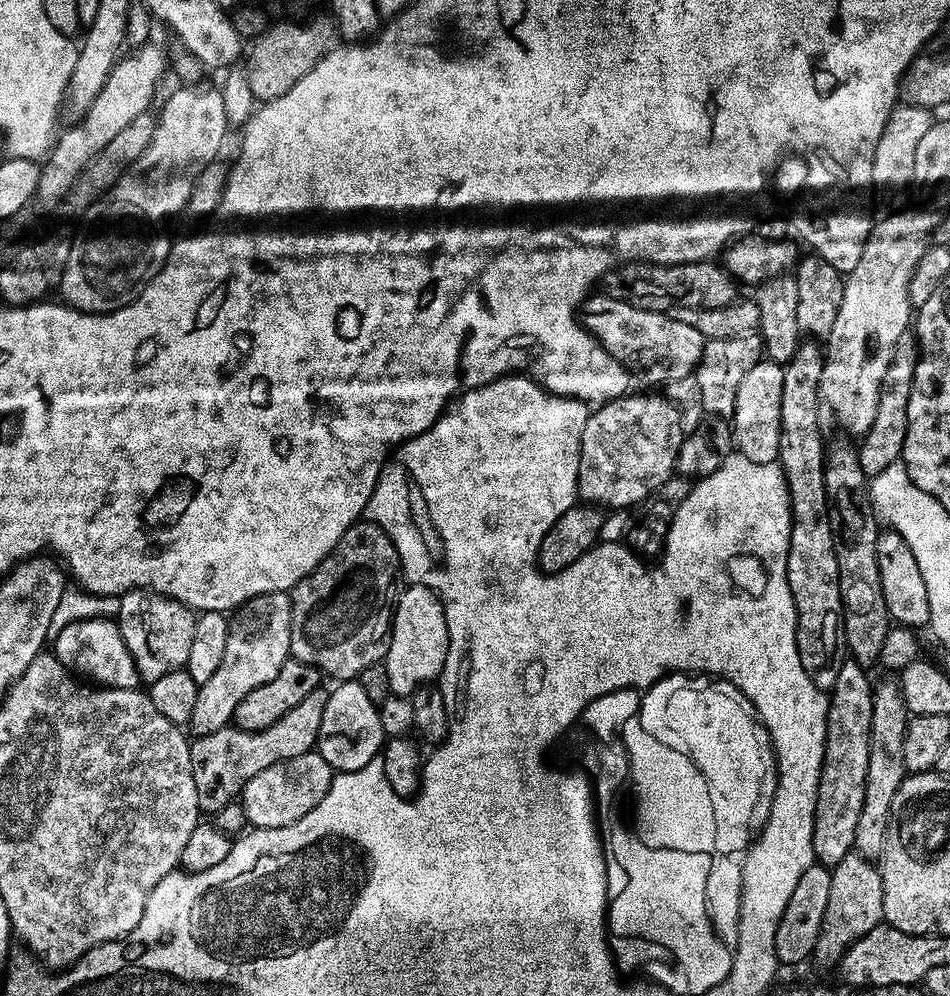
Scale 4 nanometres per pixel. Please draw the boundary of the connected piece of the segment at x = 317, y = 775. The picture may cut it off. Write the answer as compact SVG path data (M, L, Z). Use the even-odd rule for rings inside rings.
M313 750L298 754L298 758L266 766L266 770L258 770L258 774L254 774L250 782L246 782L238 800L244 805L246 818L252 828L290 826L298 822L298 818L306 818L306 814L310 814L310 810L314 810L314 806L318 806L318 802L326 798L326 790L330 790L333 775L330 763L317 750Z

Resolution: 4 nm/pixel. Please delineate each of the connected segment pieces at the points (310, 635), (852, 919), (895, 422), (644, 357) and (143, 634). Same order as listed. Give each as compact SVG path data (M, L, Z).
M353 524L346 530L336 549L291 589L291 659L310 662L310 666L314 666L325 677L333 676L333 681L336 682L356 680L360 672L366 670L366 666L381 663L388 654L388 641L392 635L394 593L397 591L396 576L398 580L401 572L400 559L392 545L392 539L377 524Z
M850 851L842 862L832 868L830 878L830 902L826 902L826 918L822 918L822 930L814 953L815 959L835 965L844 951L858 938L870 934L884 920L884 895L880 869L865 856Z
M906 331L902 334L902 338L898 338L894 358L886 370L886 378L882 378L882 390L878 398L878 414L874 414L874 426L870 426L870 430L858 444L860 465L865 477L871 478L882 474L886 466L897 463L904 455L910 390L918 361L920 361L920 341L916 339L915 331Z
M607 294L599 295L589 295L584 301L583 326L619 364L634 373L635 379L637 376L648 384L667 386L695 373L706 343L700 331L684 322L669 319L667 313L635 308L624 300L613 300Z
M147 588L125 592L120 600L120 633L126 642L126 650L130 650L134 658L141 681L151 682L162 678L162 674L184 668L190 658L190 645L194 642L197 613L182 602Z

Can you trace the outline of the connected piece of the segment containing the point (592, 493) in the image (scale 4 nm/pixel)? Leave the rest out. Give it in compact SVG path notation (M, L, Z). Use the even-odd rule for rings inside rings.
M632 395L599 405L582 430L576 494L585 505L605 510L643 505L645 498L677 471L679 448L686 435L679 407L663 395Z

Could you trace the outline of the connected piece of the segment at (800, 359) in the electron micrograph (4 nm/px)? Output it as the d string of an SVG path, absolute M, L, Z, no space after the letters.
M801 343L793 358L783 365L784 381L782 382L782 406L780 407L780 454L778 467L784 472L788 483L792 507L792 525L790 526L790 546L784 575L790 586L794 605L794 643L798 646L800 668L806 670L808 683L818 690L831 690L838 682L838 670L846 658L846 645L842 631L842 594L838 590L838 558L834 554L834 538L828 517L828 499L826 498L826 478L824 477L824 457L826 439L820 433L820 383L824 369L825 349L819 343Z

